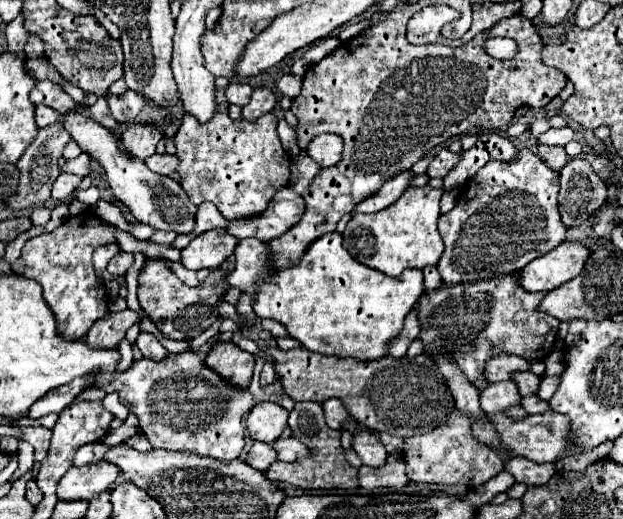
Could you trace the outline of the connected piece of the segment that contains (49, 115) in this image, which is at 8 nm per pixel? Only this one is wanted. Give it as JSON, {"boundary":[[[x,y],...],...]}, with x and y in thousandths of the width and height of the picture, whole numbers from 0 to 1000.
{"boundary":[[[59,202],[59,210],[56,210],[56,233],[59,233],[63,245],[82,241],[82,237],[88,237],[91,229],[95,229],[95,218],[91,218],[91,214],[79,210],[75,202]]]}

